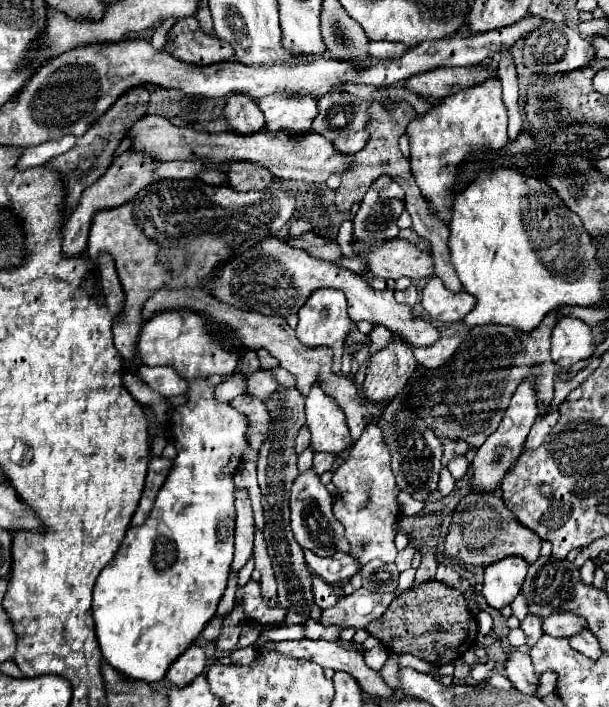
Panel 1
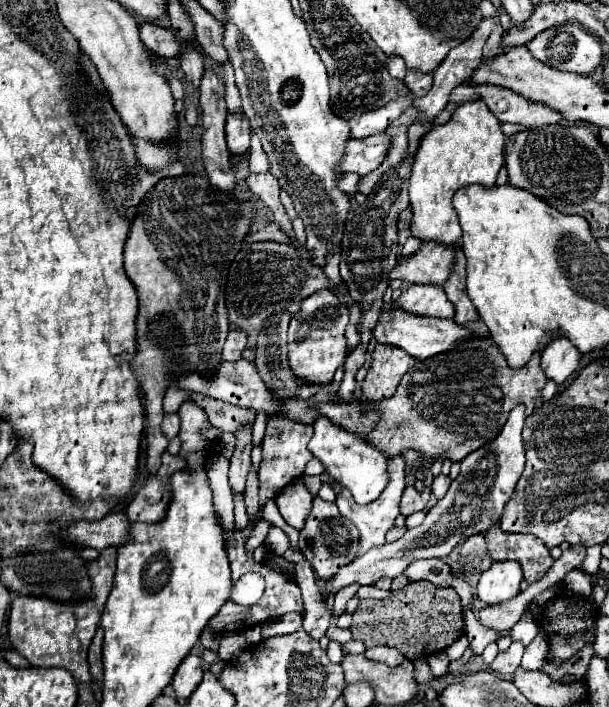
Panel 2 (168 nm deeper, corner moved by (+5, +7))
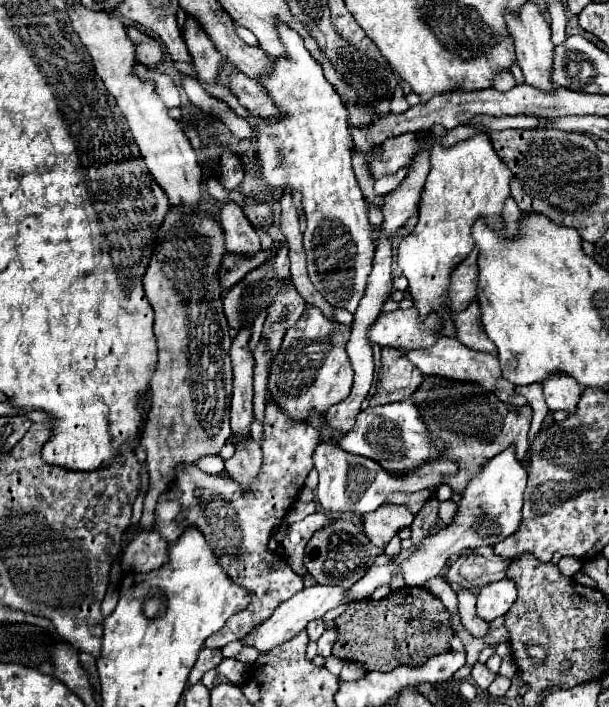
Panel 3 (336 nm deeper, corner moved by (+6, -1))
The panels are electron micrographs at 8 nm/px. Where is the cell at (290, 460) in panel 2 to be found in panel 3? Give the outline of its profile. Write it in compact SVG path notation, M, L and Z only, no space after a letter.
M272 402L266 404L266 416L264 416L264 434L260 440L260 448L262 448L262 468L258 472L258 478L254 480L254 484L242 488L236 480L228 478L228 476L210 476L206 472L202 472L196 466L178 466L178 478L174 480L172 486L172 500L176 500L180 504L180 512L176 514L176 518L170 524L156 524L154 530L158 534L162 534L168 542L176 542L180 538L180 534L186 528L198 528L204 534L204 540L210 544L210 548L214 550L214 556L220 560L222 570L226 570L226 576L252 592L252 600L250 604L232 614L226 624L218 630L216 636L210 636L206 640L208 648L224 648L228 642L234 640L242 640L254 626L260 626L260 622L264 622L266 618L270 618L270 614L288 598L292 598L296 592L300 592L304 588L302 576L298 576L288 562L282 562L282 556L276 556L268 550L268 542L270 536L274 532L276 526L280 526L282 518L286 516L286 512L290 510L290 506L294 504L294 500L298 498L304 480L308 476L308 472L314 468L314 460L312 454L316 450L318 444L318 430L308 426L308 424L298 424L298 422L290 422L280 410L278 406L274 406Z

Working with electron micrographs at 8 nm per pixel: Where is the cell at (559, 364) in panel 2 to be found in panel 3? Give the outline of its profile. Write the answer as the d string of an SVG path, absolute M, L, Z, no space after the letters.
M554 374L554 378L542 382L542 388L550 412L564 410L568 414L574 414L578 410L578 400L582 392L578 382L574 382L574 378L568 378L564 374Z

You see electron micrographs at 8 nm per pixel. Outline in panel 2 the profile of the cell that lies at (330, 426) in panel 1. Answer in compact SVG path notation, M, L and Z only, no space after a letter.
M327 416L315 418L313 438L309 442L309 450L315 458L319 458L323 462L325 470L341 486L351 490L357 504L369 504L383 492L383 486L387 484L387 468L385 468L387 456L383 456L379 450L375 450L373 446L369 446L365 440L351 434L349 430L343 430L341 426L329 422Z

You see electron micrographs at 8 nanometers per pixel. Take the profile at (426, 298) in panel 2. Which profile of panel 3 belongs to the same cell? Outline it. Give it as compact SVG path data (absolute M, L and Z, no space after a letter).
M398 308L390 314L380 314L380 318L376 318L376 322L372 324L368 338L380 348L424 350L438 340L438 334L434 334L430 328L432 324L426 324L426 328L418 324L416 308Z

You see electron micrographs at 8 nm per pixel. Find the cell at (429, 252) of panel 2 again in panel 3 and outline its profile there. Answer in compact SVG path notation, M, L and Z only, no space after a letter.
M478 248L454 270L448 298L452 302L452 312L466 310L470 302L478 300Z

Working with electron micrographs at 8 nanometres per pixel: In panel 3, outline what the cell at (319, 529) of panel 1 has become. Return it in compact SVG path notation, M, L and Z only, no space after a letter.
M334 520L330 526L318 530L310 538L306 546L304 564L308 574L316 580L316 584L342 586L344 590L348 590L366 574L368 568L374 566L380 554L384 554L384 548L374 546L358 526L354 526L348 520Z

